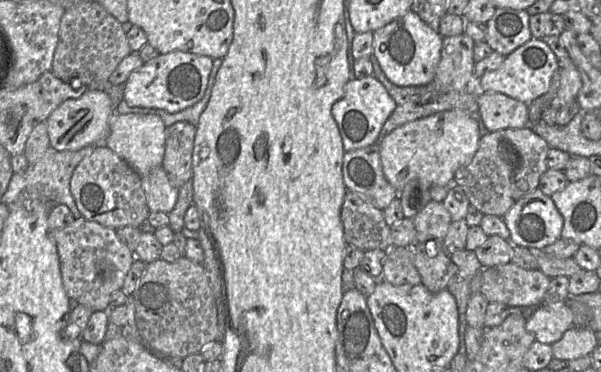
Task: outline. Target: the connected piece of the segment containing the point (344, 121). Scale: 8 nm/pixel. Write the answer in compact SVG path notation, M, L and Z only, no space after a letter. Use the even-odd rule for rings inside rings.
M374 76L349 80L344 96L332 106L332 116L340 131L345 152L377 144L379 133L396 108L396 103L385 87Z

